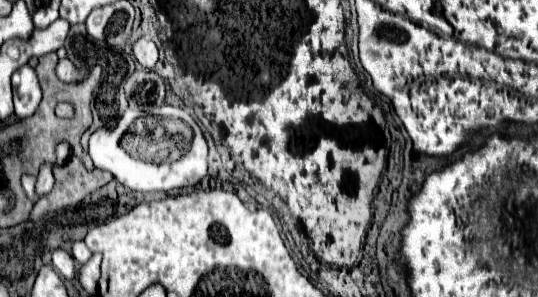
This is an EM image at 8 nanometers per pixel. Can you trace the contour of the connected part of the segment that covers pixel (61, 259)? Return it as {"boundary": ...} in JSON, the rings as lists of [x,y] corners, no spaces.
{"boundary":[[[56,248],[52,252],[52,264],[66,280],[74,280],[76,278],[76,266],[74,266],[74,258],[72,258],[70,252],[66,252],[62,248]]]}

